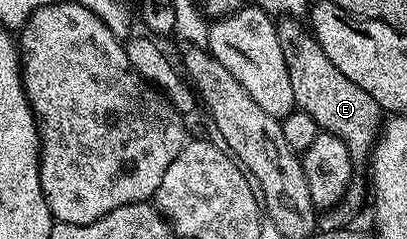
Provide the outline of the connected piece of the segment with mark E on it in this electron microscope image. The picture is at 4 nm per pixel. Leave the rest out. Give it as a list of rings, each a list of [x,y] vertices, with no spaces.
[[[283,18],[275,26],[275,33],[281,42],[281,50],[285,50],[285,66],[289,66],[289,83],[293,86],[295,107],[298,111],[309,114],[309,118],[313,118],[313,122],[317,122],[321,132],[328,132],[341,138],[341,142],[345,142],[345,146],[349,150],[352,161],[366,161],[371,155],[372,148],[375,147],[375,141],[381,131],[381,125],[384,123],[384,109],[379,107],[376,100],[369,98],[369,94],[365,94],[365,90],[361,90],[361,86],[349,82],[349,78],[345,78],[345,74],[341,74],[341,70],[337,70],[337,66],[333,66],[333,62],[329,62],[329,58],[325,58],[325,50],[321,50],[314,35],[306,27],[299,28],[299,24],[298,19]]]

